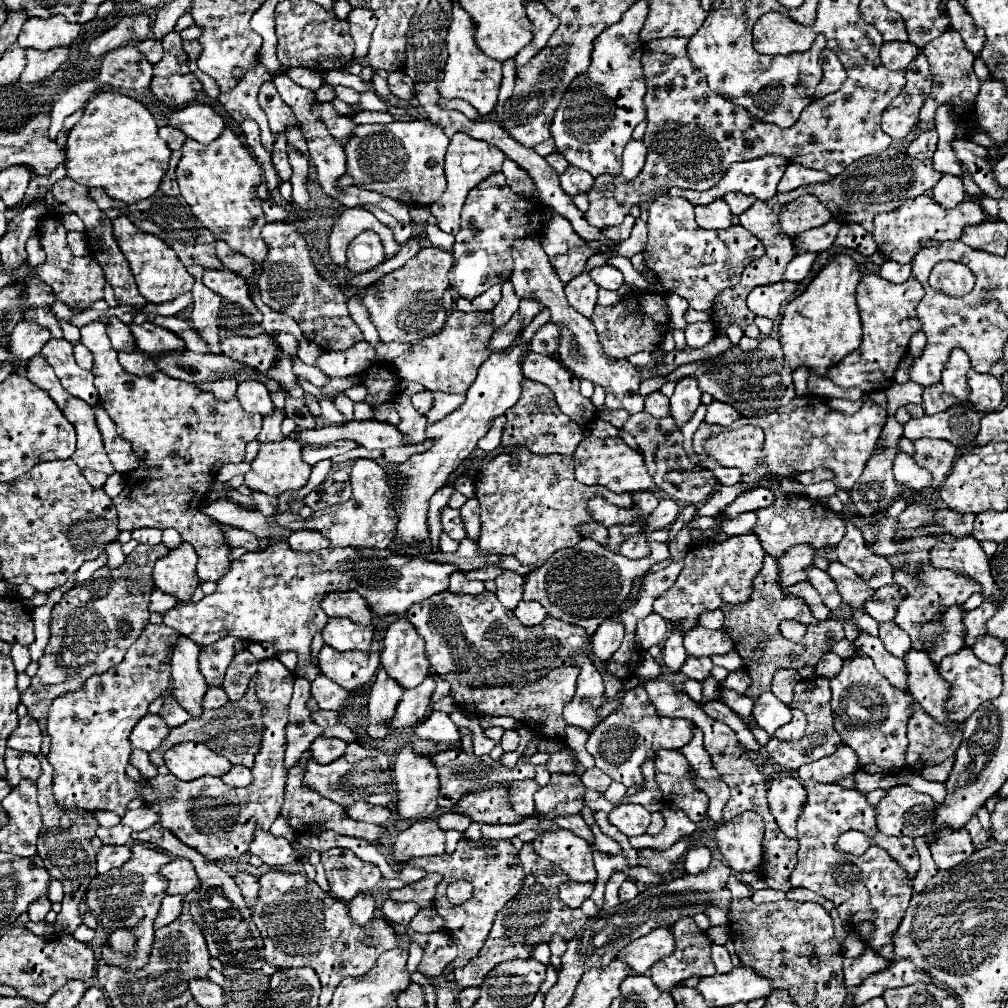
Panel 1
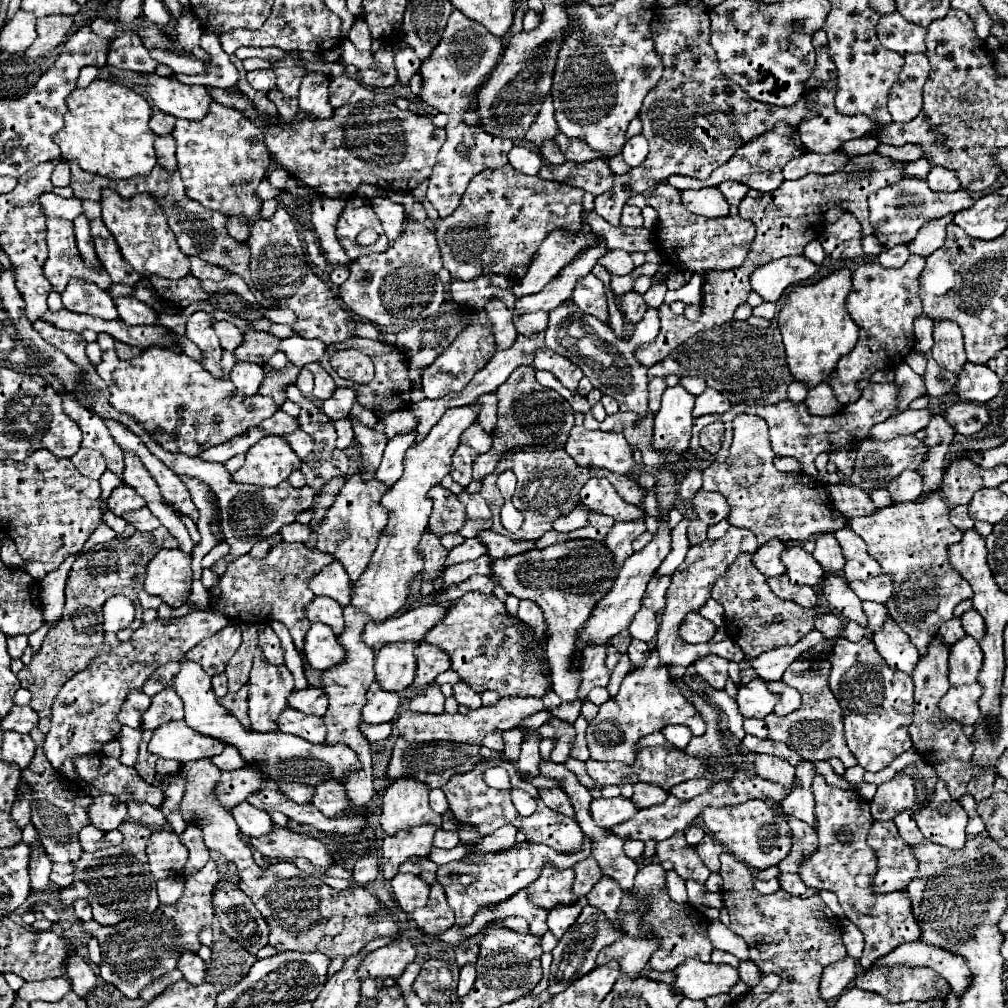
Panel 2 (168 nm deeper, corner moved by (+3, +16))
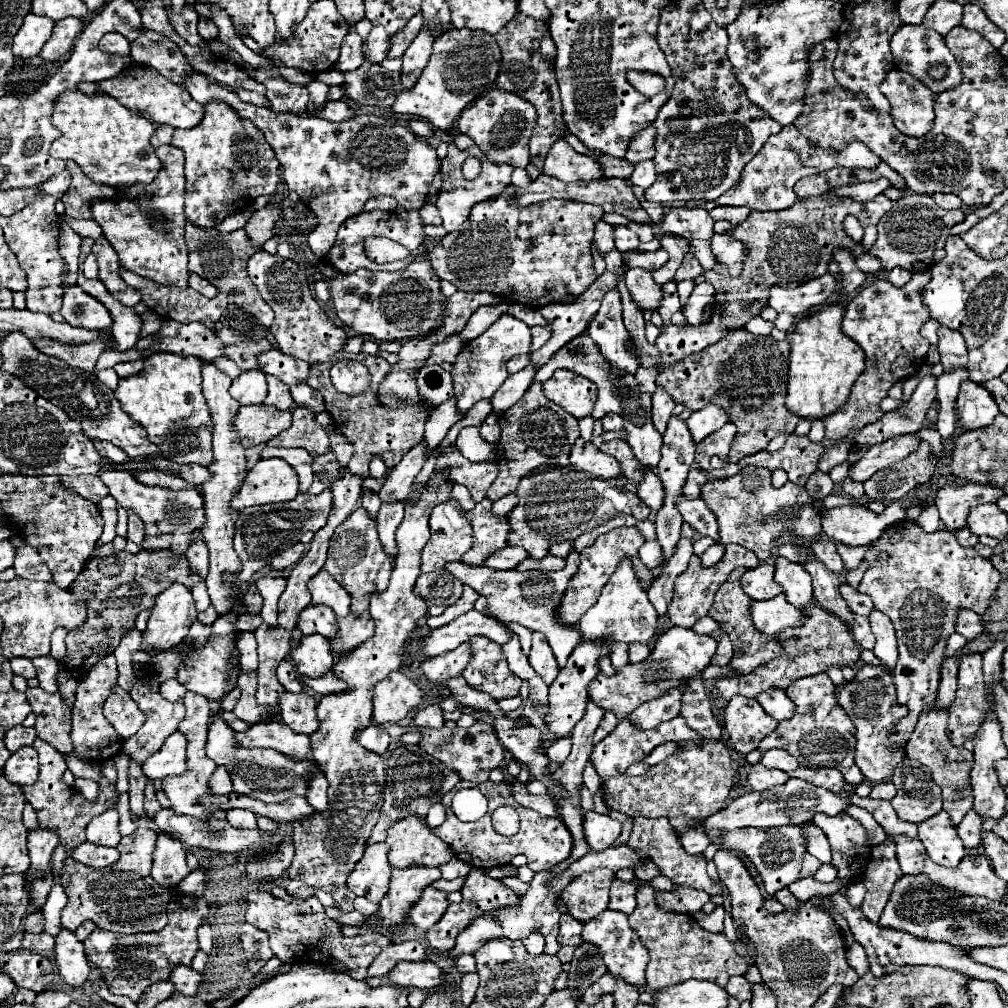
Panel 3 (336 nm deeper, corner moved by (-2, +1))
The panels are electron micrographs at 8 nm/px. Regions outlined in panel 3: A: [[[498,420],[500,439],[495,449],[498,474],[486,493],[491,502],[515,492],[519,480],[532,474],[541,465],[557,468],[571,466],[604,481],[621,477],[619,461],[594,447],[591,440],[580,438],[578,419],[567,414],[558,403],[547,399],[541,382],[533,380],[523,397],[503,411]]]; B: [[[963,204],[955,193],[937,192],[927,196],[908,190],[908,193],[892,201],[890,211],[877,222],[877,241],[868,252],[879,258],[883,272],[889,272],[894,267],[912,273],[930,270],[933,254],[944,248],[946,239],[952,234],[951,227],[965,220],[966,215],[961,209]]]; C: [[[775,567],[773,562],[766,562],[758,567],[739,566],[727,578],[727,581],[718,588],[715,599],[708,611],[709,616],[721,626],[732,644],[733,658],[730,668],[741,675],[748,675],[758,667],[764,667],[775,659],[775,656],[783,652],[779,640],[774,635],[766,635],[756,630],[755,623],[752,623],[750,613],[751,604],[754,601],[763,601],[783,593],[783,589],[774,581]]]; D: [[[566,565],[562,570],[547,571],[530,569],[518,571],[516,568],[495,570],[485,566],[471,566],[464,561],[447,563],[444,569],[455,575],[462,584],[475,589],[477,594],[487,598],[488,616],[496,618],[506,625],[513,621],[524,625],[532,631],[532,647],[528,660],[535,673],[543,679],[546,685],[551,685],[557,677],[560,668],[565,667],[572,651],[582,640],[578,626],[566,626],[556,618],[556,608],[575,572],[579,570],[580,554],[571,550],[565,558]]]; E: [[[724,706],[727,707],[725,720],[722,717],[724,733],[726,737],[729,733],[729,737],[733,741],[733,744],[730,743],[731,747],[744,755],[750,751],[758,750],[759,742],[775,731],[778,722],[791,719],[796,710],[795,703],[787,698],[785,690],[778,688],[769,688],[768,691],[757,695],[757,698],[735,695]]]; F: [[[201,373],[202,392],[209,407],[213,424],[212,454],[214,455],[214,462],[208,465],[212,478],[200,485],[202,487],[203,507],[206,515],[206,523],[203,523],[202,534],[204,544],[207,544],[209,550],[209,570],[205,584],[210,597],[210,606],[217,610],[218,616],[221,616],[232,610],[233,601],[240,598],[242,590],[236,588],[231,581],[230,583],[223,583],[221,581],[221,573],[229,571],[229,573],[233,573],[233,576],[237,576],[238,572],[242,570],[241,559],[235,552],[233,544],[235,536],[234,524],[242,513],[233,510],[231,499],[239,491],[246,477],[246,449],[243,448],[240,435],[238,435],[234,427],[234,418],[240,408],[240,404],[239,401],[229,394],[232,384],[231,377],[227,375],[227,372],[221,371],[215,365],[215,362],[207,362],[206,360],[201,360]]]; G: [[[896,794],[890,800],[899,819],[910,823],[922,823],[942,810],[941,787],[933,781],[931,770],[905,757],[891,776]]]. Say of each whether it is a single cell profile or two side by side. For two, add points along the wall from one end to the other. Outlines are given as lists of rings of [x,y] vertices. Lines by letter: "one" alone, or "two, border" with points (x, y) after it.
A: two, border (579, 437), (572, 444), (568, 455), (570, 465)
B: two, border (932, 196), (933, 200), (942, 208), (960, 208)
C: two, border (748, 567), (739, 581), (742, 588), (754, 600)
D: two, border (533, 632), (538, 630), (546, 638), (556, 663), (560, 667)
E: two, border (757, 698), (756, 700), (760, 706), (777, 722)
F: one
G: one

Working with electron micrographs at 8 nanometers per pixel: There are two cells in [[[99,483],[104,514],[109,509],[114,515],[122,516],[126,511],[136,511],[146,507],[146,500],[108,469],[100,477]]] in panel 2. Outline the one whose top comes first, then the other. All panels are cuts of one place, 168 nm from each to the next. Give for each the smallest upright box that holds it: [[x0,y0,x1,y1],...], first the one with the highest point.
[[99,470,123,514],[107,483,146,516]]

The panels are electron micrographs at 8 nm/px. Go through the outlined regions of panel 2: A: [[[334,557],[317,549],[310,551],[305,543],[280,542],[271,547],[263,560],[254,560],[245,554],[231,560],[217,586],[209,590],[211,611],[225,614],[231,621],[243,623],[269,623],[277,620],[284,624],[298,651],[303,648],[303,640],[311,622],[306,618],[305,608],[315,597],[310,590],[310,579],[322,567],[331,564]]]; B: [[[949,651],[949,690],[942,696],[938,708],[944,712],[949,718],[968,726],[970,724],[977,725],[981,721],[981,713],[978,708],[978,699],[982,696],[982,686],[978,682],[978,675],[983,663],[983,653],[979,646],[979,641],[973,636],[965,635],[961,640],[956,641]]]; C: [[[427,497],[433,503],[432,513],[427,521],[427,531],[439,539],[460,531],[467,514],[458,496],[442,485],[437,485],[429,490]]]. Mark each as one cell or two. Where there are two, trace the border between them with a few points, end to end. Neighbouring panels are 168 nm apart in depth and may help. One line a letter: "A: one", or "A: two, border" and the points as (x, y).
A: one
B: one
C: one

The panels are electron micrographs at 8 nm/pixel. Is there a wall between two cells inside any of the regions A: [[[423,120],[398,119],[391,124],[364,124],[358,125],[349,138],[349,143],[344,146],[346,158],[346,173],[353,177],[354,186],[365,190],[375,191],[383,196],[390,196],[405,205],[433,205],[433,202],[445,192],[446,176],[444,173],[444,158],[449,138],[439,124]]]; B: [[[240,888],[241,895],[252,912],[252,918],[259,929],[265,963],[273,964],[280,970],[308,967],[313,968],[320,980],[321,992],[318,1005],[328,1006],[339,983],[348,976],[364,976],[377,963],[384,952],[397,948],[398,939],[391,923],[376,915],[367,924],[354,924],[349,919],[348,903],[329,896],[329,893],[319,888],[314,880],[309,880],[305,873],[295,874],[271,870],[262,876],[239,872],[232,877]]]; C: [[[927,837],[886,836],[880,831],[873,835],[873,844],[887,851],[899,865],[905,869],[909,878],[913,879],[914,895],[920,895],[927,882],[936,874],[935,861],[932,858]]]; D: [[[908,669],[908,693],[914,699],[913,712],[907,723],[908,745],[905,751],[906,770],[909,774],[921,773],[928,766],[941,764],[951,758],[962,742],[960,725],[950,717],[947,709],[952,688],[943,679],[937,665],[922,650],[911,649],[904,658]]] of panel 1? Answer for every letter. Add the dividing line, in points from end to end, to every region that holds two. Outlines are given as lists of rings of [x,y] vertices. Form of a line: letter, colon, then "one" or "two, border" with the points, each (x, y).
A: one
B: two, border (260, 876), (258, 878), (260, 883), (258, 898), (251, 908)
C: two, border (914, 839), (913, 842), (919, 859), (919, 866), (913, 879)
D: two, border (914, 701), (946, 730), (955, 731), (959, 729)

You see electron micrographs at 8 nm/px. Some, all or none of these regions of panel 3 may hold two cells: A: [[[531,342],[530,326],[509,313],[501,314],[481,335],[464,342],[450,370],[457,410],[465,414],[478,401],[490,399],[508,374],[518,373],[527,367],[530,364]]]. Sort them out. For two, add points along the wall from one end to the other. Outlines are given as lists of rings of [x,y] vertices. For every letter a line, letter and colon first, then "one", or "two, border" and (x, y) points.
A: two, border (529, 354), (521, 353), (512, 357), (505, 364), (508, 373)

